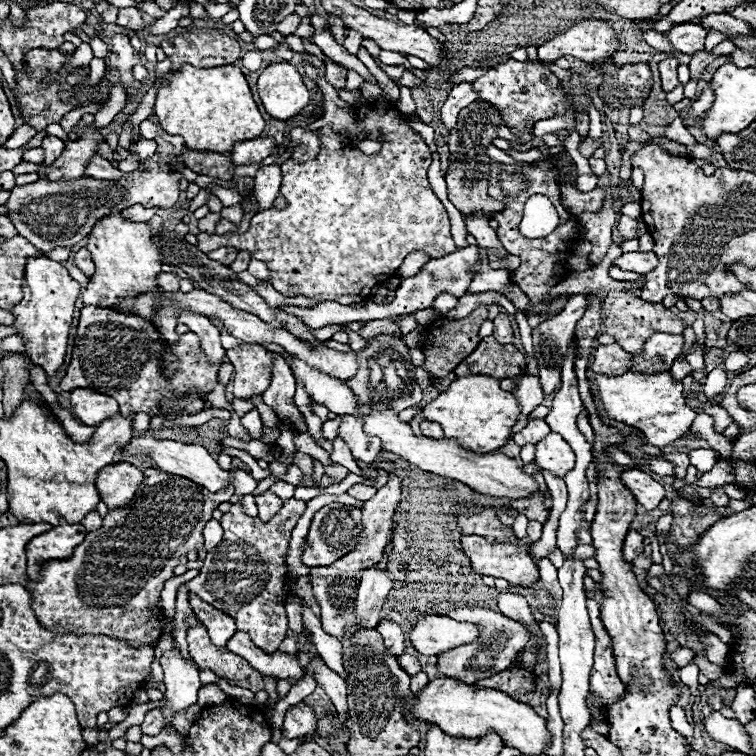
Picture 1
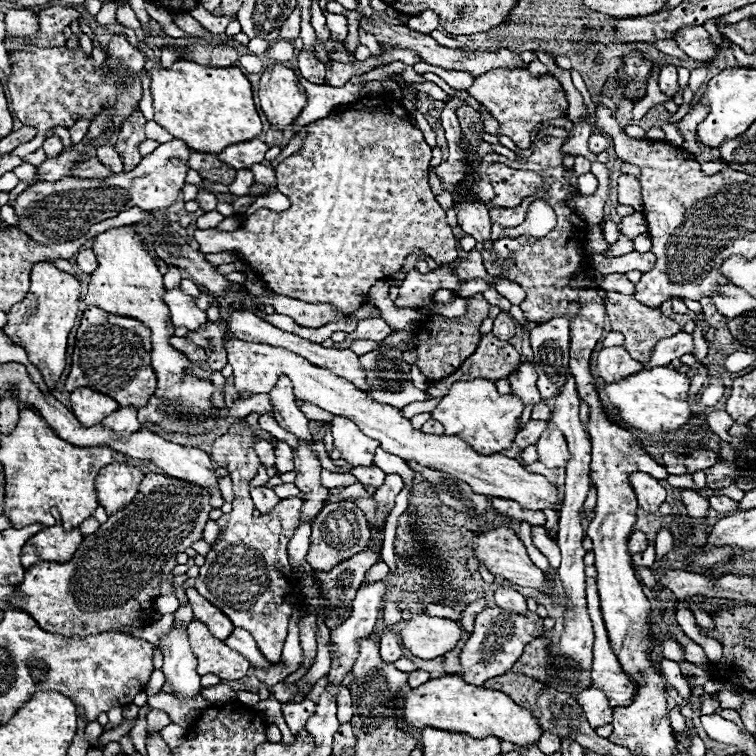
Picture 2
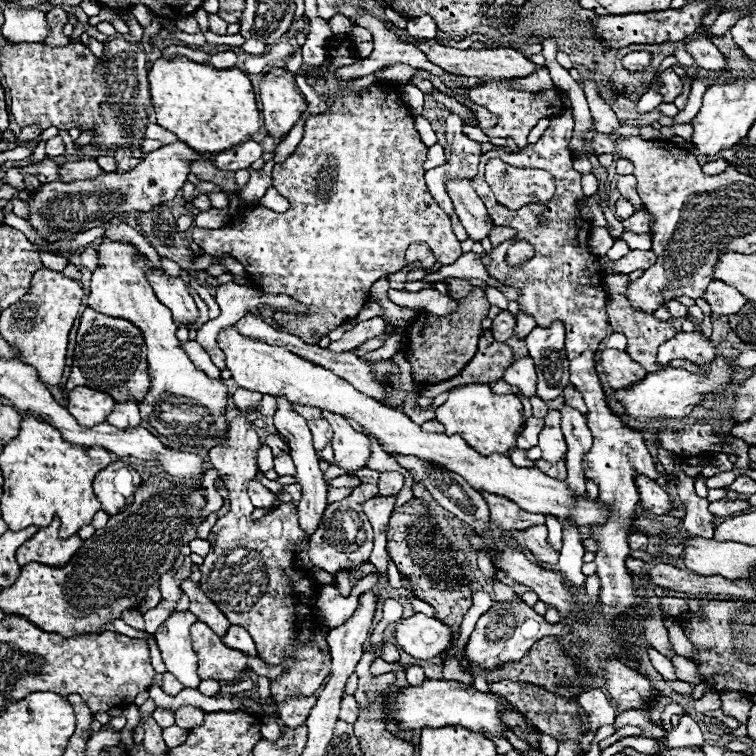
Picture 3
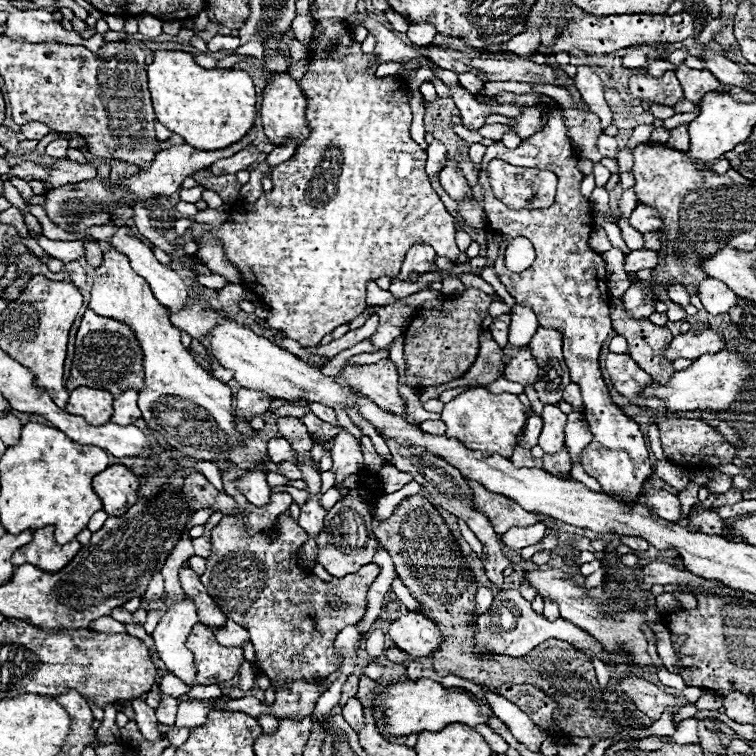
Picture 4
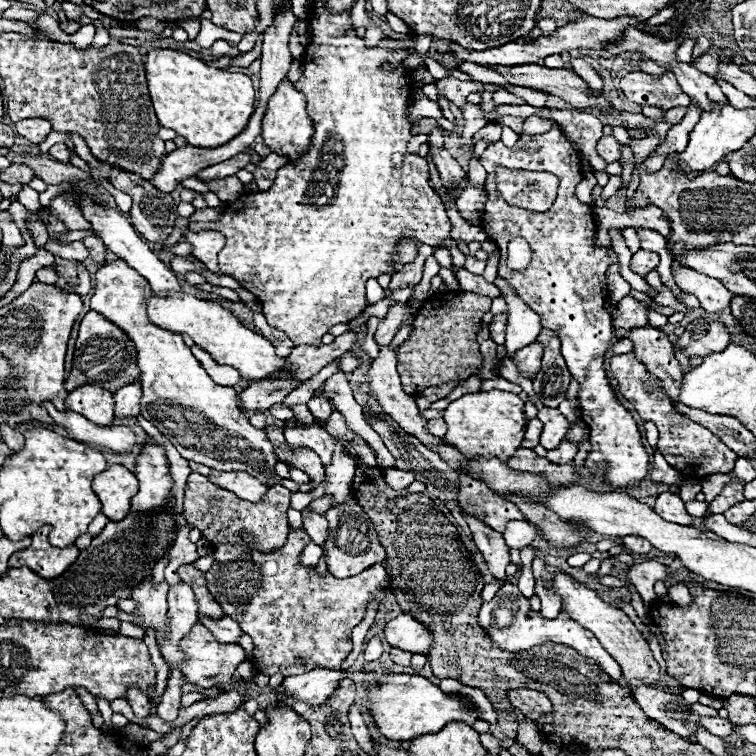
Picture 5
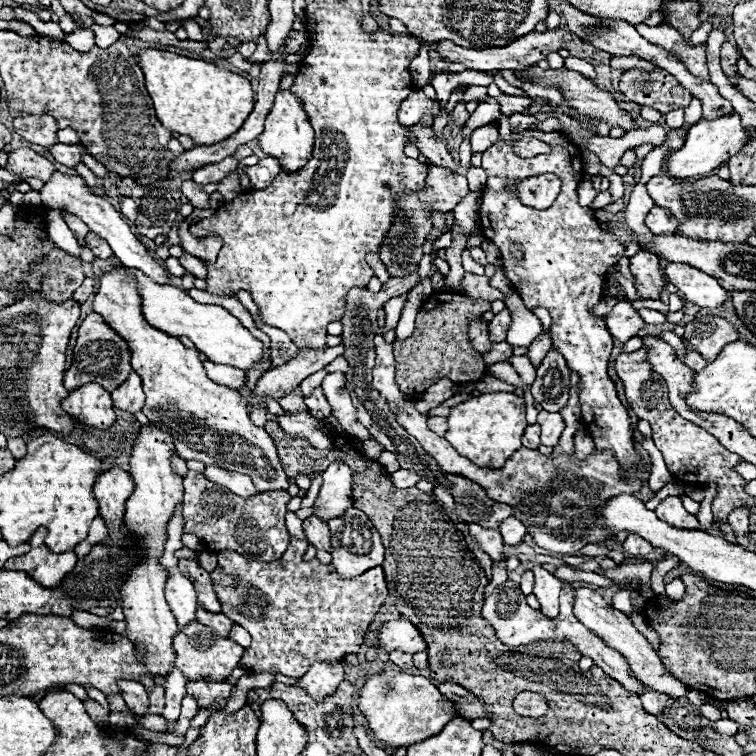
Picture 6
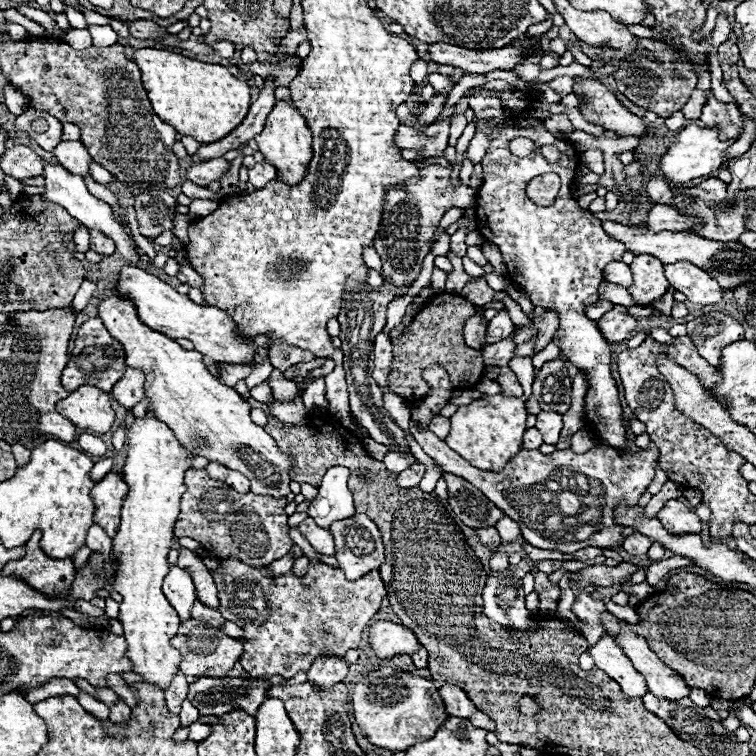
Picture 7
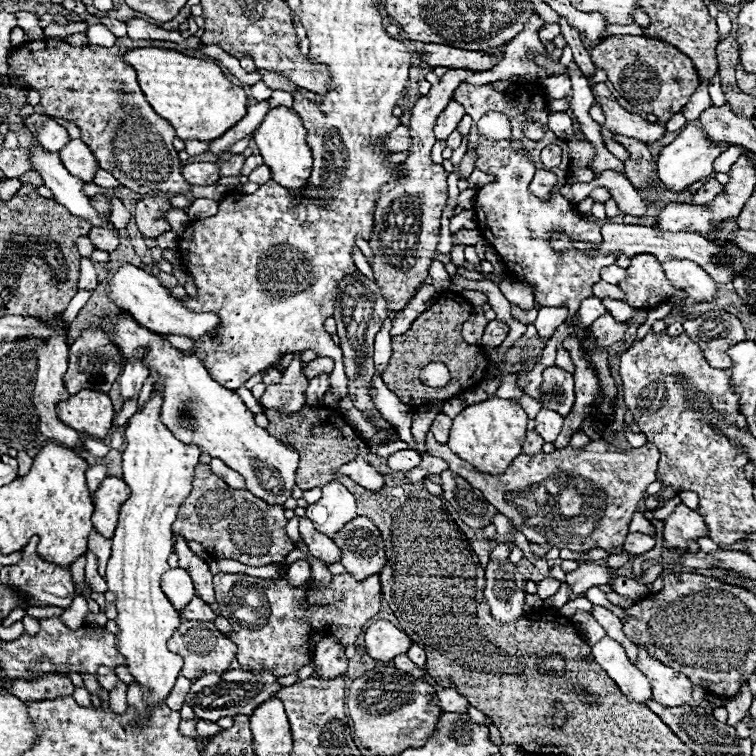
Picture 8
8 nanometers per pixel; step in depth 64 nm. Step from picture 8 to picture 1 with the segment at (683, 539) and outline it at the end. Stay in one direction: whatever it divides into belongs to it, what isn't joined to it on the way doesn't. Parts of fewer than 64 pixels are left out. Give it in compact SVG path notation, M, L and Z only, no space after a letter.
M626 468L622 472L622 482L628 490L632 490L638 504L642 504L646 510L658 508L660 500L664 498L666 490L660 482L656 482L648 472L642 472L638 468Z

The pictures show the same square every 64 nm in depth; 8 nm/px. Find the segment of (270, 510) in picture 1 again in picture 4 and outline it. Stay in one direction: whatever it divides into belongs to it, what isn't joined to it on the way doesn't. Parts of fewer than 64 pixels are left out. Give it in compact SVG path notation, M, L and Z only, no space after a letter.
M250 472L246 476L242 476L236 482L236 488L254 504L254 506L266 506L266 502L270 502L270 486L264 478L262 472Z

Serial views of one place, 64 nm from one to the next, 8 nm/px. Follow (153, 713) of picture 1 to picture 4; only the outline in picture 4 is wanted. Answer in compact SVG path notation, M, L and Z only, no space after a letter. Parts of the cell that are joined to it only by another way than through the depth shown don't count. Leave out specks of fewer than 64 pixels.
M164 696L164 698L160 700L160 706L156 708L156 718L158 718L158 722L164 724L164 726L174 726L176 708L178 708L178 698Z

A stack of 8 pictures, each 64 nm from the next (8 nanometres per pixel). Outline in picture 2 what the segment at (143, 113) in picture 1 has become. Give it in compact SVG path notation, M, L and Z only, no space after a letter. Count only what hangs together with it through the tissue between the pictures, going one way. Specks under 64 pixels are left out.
M140 110L138 114L130 116L130 118L122 124L122 130L120 130L120 134L118 134L116 150L120 152L126 170L132 170L132 168L142 160L142 156L138 154L138 146L140 146L140 142L146 138L146 136L144 136L144 128L142 128L144 122L146 122L146 118L144 118L144 114L142 114L142 110Z

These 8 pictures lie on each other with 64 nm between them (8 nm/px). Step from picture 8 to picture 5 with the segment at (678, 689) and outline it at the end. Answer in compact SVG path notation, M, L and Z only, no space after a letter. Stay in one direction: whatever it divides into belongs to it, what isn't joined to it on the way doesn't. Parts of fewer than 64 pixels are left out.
M556 570L552 574L550 590L556 592L562 598L562 610L566 612L566 616L572 618L572 620L576 620L580 626L586 626L590 632L594 632L594 636L608 650L608 654L616 658L616 662L622 666L622 676L626 680L634 680L636 678L636 680L642 680L642 684L662 682L660 680L660 666L652 658L652 652L648 648L648 642L636 630L636 626L630 620L630 616L626 616L622 610L606 604L594 590L590 590L584 584L576 582L574 578L570 578L562 570Z

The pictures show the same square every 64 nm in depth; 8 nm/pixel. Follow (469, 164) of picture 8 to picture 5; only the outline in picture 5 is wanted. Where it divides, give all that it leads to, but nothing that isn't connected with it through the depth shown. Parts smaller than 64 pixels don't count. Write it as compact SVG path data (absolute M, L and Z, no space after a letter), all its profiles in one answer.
M488 124L488 126L480 128L480 130L474 134L474 140L472 140L472 142L476 144L476 142L484 140L484 142L492 144L492 142L498 142L498 140L500 140L500 134L502 134L502 126L500 126L500 124Z

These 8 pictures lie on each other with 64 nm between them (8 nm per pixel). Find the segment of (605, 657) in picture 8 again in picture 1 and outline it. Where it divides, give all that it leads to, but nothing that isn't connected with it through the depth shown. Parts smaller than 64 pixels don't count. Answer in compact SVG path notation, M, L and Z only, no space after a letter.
M472 608L462 618L472 620L474 624L478 624L482 628L482 636L474 644L464 644L460 648L446 650L446 652L438 654L436 656L438 658L436 668L438 668L440 674L450 676L450 678L458 678L460 682L466 682L466 684L474 684L482 678L498 674L500 670L506 670L512 664L514 656L526 646L526 642L530 638L530 632L522 624L518 624L518 622L510 620L508 616L504 616L500 612L494 612L494 610Z

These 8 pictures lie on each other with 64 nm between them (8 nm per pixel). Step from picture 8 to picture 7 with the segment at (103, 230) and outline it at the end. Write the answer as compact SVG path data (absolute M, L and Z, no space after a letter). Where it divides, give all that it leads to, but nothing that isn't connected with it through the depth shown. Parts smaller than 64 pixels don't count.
M90 230L90 250L98 252L102 256L112 256L114 254L114 242L110 242L110 238L106 238L98 230Z

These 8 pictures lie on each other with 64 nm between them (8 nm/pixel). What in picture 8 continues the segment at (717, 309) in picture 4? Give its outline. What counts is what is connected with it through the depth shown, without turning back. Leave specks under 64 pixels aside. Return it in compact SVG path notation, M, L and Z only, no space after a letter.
M668 260L662 264L674 288L688 292L694 302L710 302L718 296L716 282L690 260Z

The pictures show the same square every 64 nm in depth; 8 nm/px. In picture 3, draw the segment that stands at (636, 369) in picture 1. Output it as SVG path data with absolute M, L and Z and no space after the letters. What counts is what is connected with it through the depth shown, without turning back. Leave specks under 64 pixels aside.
M678 332L674 338L658 346L656 362L660 366L666 366L676 358L684 358L698 366L708 366L708 362L714 356L716 346L710 340L706 340L700 332Z

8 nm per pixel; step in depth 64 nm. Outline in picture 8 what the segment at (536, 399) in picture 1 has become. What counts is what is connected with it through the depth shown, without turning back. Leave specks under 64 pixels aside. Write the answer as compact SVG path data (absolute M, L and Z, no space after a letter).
M540 308L538 310L538 318L534 322L534 326L538 328L538 336L542 340L548 340L556 328L566 320L566 308Z

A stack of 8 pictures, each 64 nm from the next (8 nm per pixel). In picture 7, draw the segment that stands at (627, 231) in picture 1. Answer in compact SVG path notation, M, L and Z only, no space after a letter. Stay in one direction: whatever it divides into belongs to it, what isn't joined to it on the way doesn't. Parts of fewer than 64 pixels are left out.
M656 204L648 214L646 228L648 230L686 230L692 224L694 222L690 218L686 218L684 214L680 214L676 208Z

